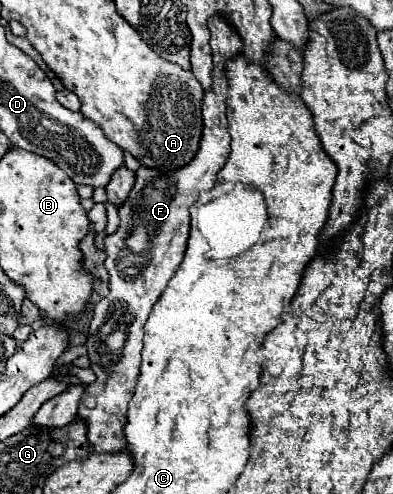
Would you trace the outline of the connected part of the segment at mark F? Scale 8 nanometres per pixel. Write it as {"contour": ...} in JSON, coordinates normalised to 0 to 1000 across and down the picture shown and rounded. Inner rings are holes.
{"contour":[[[542,32],[532,45],[532,65],[537,65],[537,105],[542,105],[542,154],[537,154],[537,178],[522,182],[517,194],[517,275],[511,275],[511,300],[496,316],[496,324],[476,336],[466,336],[461,344],[445,348],[410,348],[410,344],[384,344],[384,340],[354,340],[349,344],[349,368],[323,401],[323,409],[303,421],[303,437],[308,437],[308,457],[303,470],[288,478],[267,482],[267,510],[272,510],[272,526],[267,526],[267,543],[282,559],[282,591],[242,619],[242,636],[232,648],[232,668],[226,668],[226,688],[221,688],[221,709],[226,709],[226,725],[232,725],[232,749],[242,753],[247,769],[237,777],[226,777],[206,802],[206,818],[201,818],[201,834],[196,842],[221,858],[221,887],[237,899],[242,915],[298,915],[313,911],[323,903],[323,891],[313,883],[313,862],[323,858],[323,818],[328,806],[344,794],[344,777],[349,777],[349,761],[354,761],[354,717],[364,704],[364,660],[384,636],[389,615],[405,607],[405,599],[415,595],[425,571],[435,567],[435,559],[445,555],[445,547],[455,543],[466,514],[471,514],[471,490],[481,482],[481,429],[476,421],[496,409],[496,393],[511,385],[537,385],[547,377],[552,364],[552,348],[573,336],[573,324],[583,316],[583,267],[578,267],[578,235],[573,235],[573,202],[578,202],[578,162],[567,154],[573,146],[573,126],[578,117],[608,109],[618,101],[618,85],[613,73],[603,69],[603,61],[583,49],[578,36],[567,32]],[[226,810],[237,810],[237,826],[221,826],[216,818],[226,818]]]}

